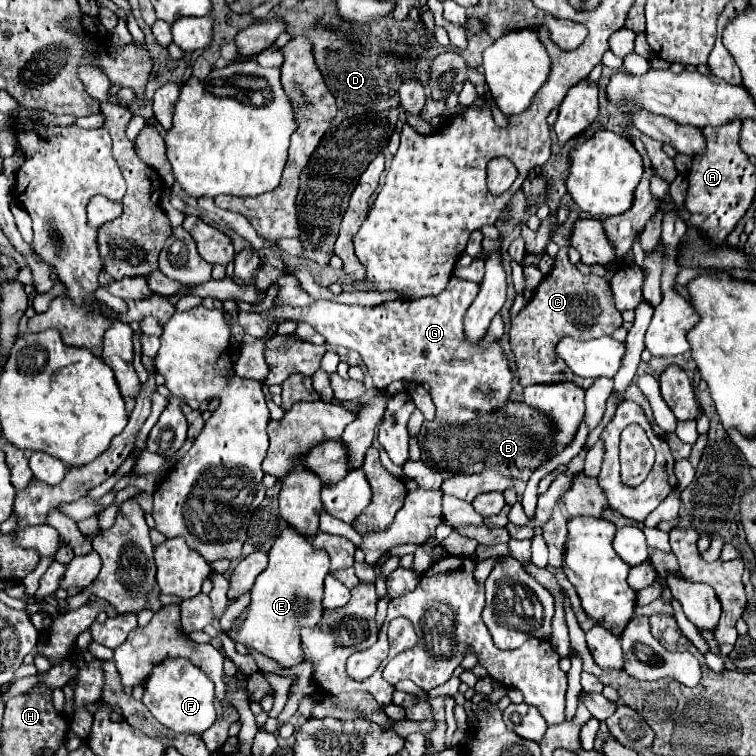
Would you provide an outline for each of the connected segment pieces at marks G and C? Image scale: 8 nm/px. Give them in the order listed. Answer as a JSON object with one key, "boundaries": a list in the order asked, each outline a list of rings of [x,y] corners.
{"boundaries":[[[[452,277],[448,287],[434,297],[396,299],[376,307],[316,301],[310,307],[286,305],[266,313],[240,313],[238,321],[248,335],[262,339],[266,337],[268,325],[274,321],[306,321],[326,337],[328,345],[360,353],[374,387],[384,389],[398,379],[430,385],[436,421],[442,425],[462,425],[480,415],[500,411],[512,393],[514,379],[498,341],[484,347],[482,343],[468,343],[468,339],[464,339],[464,315],[478,291],[478,283]]],[[[560,247],[552,271],[536,287],[532,301],[512,317],[510,327],[510,347],[516,357],[518,383],[522,387],[536,383],[560,383],[572,379],[580,387],[588,389],[592,379],[582,379],[574,375],[564,361],[556,359],[554,347],[562,337],[574,337],[580,341],[612,335],[614,329],[622,325],[622,315],[614,307],[614,297],[610,285],[604,277],[582,275],[576,265],[568,261],[568,247]]]]}

